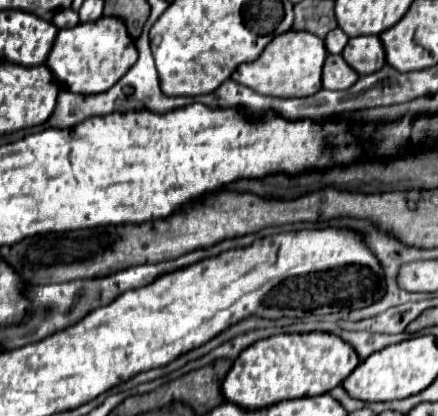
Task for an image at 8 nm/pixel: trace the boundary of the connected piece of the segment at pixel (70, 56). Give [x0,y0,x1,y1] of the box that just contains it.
[45,17,137,95]

